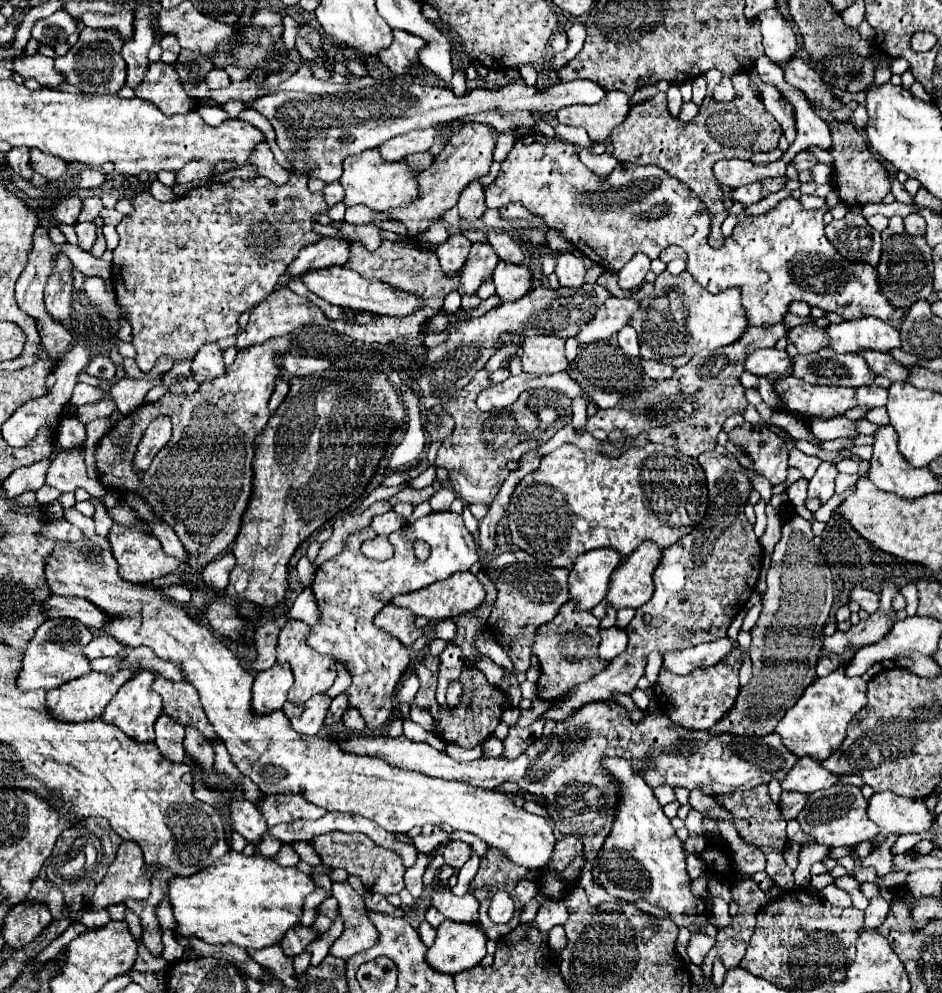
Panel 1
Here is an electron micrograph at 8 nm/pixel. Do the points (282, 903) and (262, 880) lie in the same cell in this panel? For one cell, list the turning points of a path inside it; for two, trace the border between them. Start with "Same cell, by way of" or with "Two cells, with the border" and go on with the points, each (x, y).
Same cell, by way of (262, 897)

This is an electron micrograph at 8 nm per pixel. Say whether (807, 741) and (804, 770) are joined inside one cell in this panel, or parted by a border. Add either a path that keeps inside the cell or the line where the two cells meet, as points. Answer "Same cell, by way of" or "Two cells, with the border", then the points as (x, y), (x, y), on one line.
Two cells, with the border (799, 759), (803, 758), (804, 756), (811, 756), (812, 758), (815, 758), (817, 761), (821, 761)

